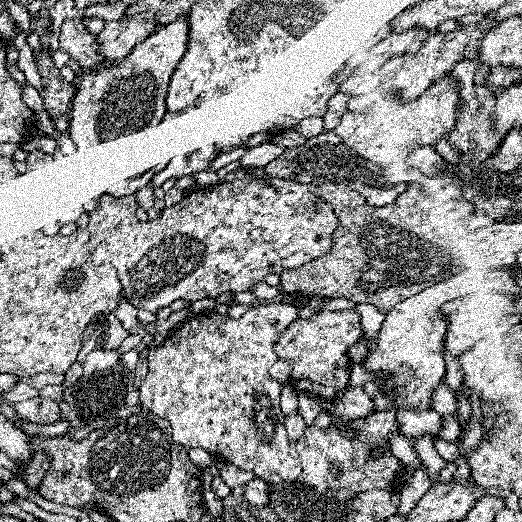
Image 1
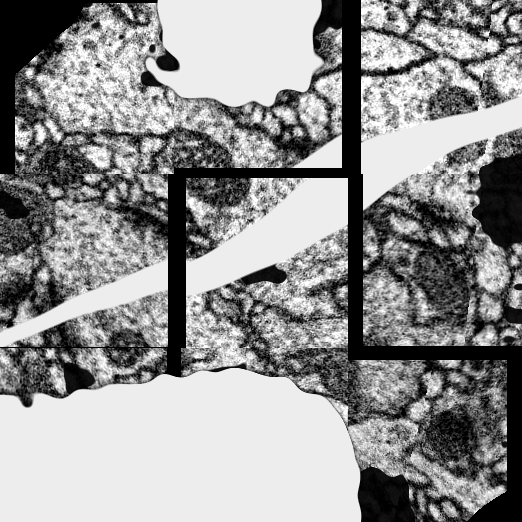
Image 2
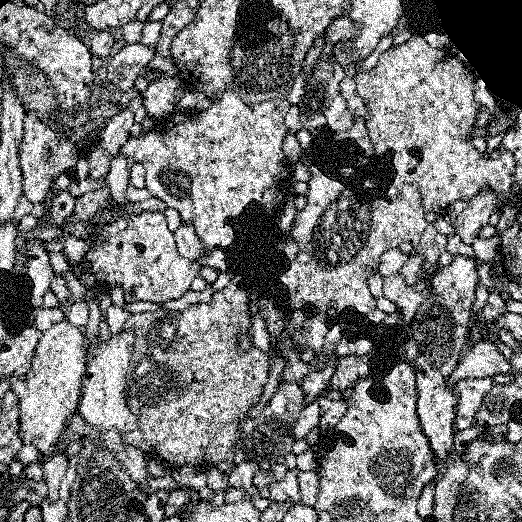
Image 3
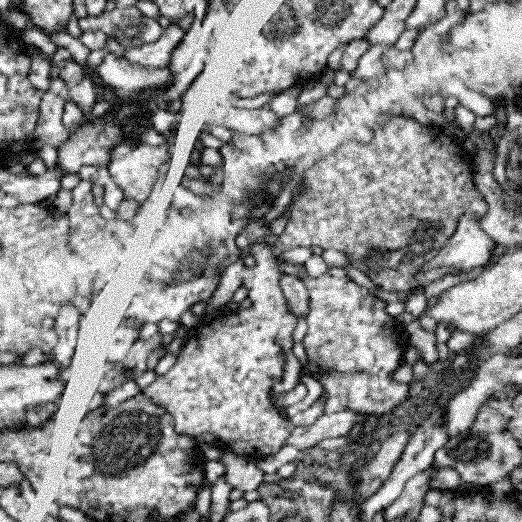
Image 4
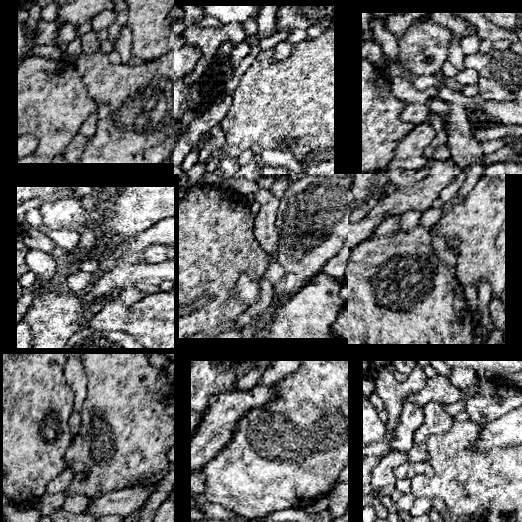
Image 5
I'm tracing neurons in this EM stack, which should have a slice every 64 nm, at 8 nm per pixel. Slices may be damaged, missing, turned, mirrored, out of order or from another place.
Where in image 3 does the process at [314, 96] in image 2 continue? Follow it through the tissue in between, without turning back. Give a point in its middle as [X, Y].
[350, 368]

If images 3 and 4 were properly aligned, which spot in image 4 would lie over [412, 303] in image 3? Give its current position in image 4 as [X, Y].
[137, 159]

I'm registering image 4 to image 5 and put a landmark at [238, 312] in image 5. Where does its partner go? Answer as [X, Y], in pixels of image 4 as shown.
[456, 267]

